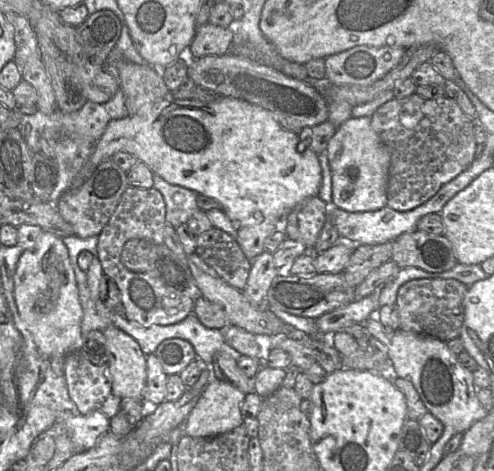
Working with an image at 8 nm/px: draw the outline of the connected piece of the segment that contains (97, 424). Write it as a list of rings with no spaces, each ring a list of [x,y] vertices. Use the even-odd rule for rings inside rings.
[[[93,411],[86,415],[66,413],[57,421],[64,423],[69,430],[75,453],[93,448],[109,431],[110,425],[110,419],[101,411]]]

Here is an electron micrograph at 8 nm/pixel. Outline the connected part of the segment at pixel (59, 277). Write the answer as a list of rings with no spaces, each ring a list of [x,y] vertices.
[[[42,232],[33,247],[24,250],[14,274],[14,300],[18,313],[33,337],[39,353],[46,358],[66,357],[81,350],[83,310],[75,273],[63,239]]]

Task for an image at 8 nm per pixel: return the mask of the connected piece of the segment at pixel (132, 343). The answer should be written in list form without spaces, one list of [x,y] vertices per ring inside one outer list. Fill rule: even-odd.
[[[109,325],[103,334],[107,341],[113,393],[121,399],[143,397],[147,355],[133,337],[114,325]]]

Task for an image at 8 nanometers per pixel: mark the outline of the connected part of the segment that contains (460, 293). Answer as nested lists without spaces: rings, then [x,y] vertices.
[[[415,279],[397,292],[395,307],[399,329],[431,336],[443,341],[459,338],[464,321],[464,297],[468,286],[456,279]]]

